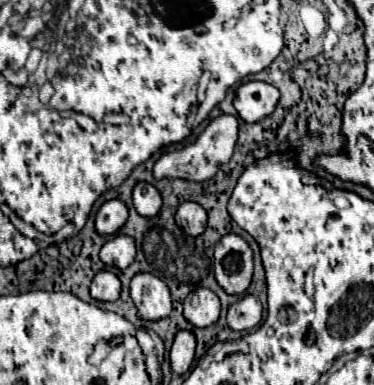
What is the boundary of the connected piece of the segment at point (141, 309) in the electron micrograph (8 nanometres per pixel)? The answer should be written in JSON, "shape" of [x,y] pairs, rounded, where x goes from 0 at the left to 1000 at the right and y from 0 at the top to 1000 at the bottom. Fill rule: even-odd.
{"shape":[[[372,706],[350,727],[350,774],[382,831],[430,831],[457,810],[457,758],[414,712]]]}

